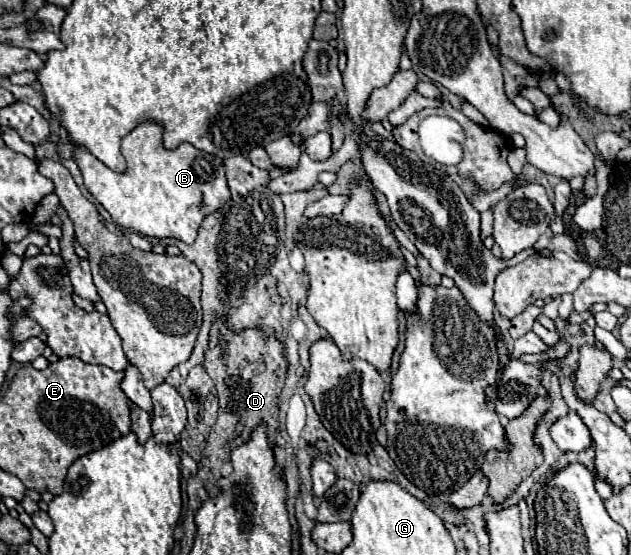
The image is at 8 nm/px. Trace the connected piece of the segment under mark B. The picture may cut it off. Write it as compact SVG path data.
M147 119L139 123L125 139L123 139L123 157L127 161L125 173L115 173L109 167L105 167L95 155L91 155L85 147L73 145L73 159L81 169L81 175L85 179L87 191L109 211L113 221L125 229L133 229L135 233L141 233L145 237L175 237L181 239L183 243L193 243L197 239L197 231L201 227L205 215L215 213L221 209L229 199L231 193L227 189L227 179L225 179L225 169L223 161L215 155L207 155L205 151L195 149L193 145L179 145L177 149L169 151L163 147L163 125Z

